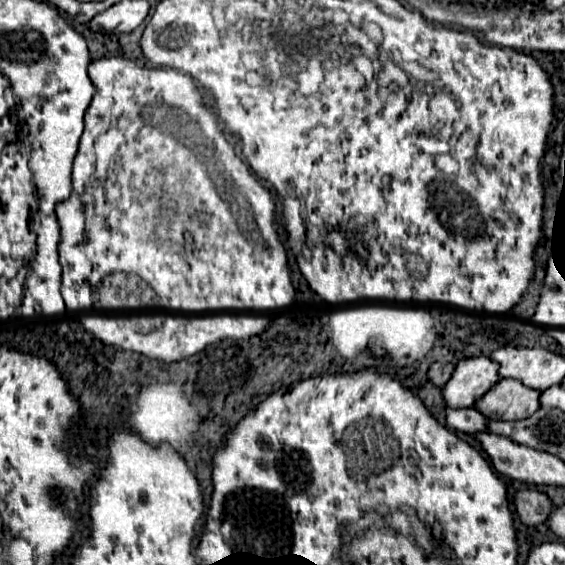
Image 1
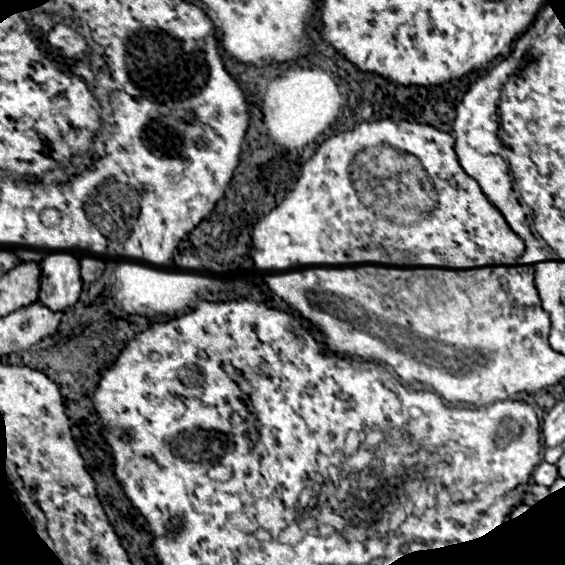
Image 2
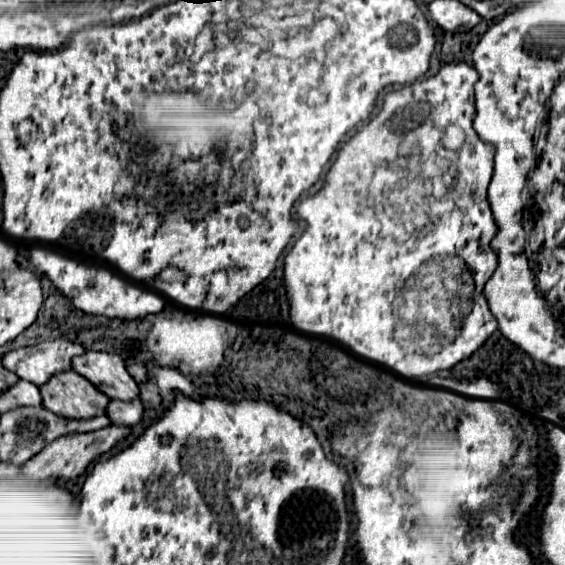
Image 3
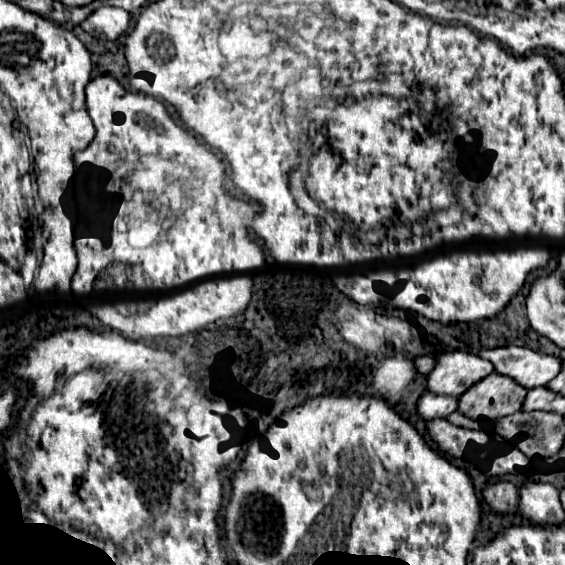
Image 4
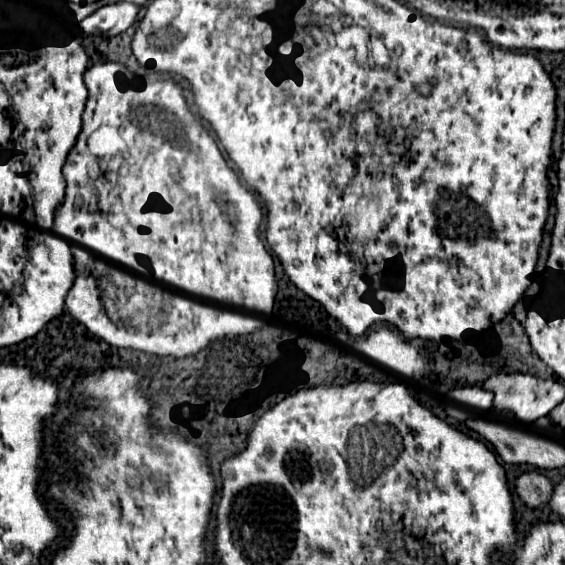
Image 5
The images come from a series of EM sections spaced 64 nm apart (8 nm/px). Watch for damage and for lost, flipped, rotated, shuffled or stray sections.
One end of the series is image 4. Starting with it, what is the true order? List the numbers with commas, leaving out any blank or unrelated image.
4, 3, 5, 1, 2

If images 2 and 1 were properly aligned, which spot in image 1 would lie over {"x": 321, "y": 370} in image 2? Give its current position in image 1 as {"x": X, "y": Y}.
{"x": 305, "y": 190}

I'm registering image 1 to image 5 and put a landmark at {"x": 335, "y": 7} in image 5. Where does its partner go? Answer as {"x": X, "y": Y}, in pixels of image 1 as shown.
{"x": 337, "y": 11}

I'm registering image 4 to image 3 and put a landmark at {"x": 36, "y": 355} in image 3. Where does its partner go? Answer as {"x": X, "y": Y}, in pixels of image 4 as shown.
{"x": 533, "y": 361}

